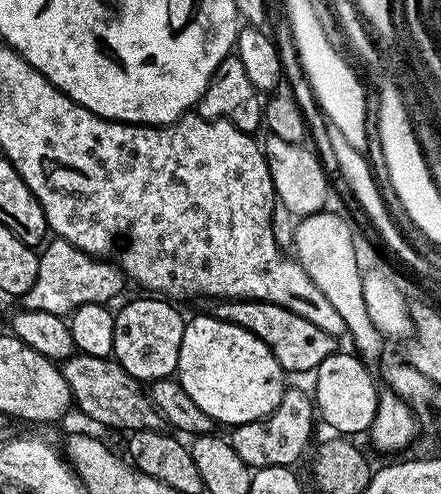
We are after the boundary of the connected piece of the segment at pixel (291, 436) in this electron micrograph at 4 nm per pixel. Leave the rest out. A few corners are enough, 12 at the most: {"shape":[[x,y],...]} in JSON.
{"shape":[[289,386],[265,419],[231,428],[251,469],[291,468],[312,439],[314,399]]}

